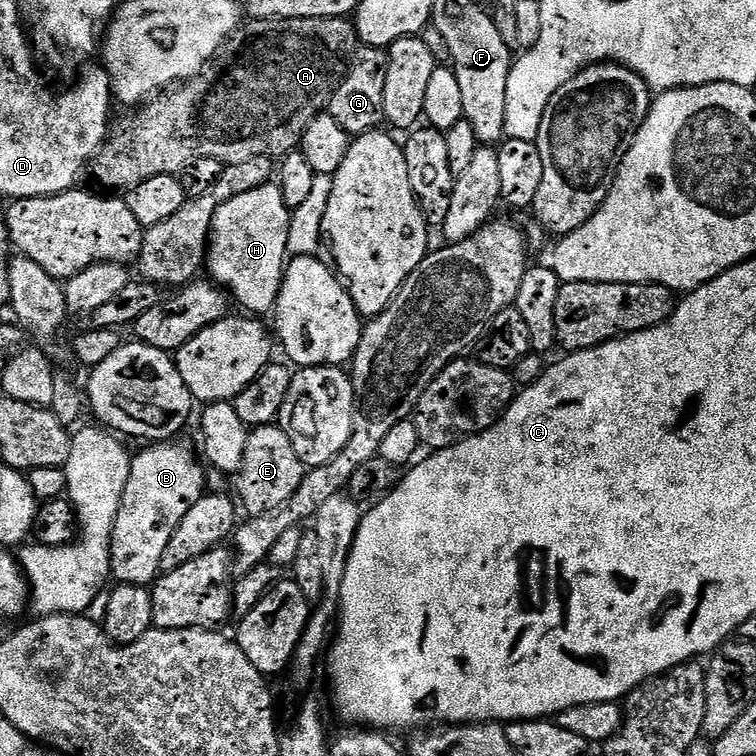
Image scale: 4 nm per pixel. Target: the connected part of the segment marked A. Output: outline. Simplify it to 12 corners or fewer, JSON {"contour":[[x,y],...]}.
{"contour":[[343,16],[252,18],[244,64],[111,125],[101,189],[297,151],[356,54]]}

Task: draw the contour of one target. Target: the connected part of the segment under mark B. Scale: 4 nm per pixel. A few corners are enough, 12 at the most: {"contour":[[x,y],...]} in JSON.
{"contour":[[180,442],[132,456],[112,531],[116,584],[151,585],[205,465]]}

